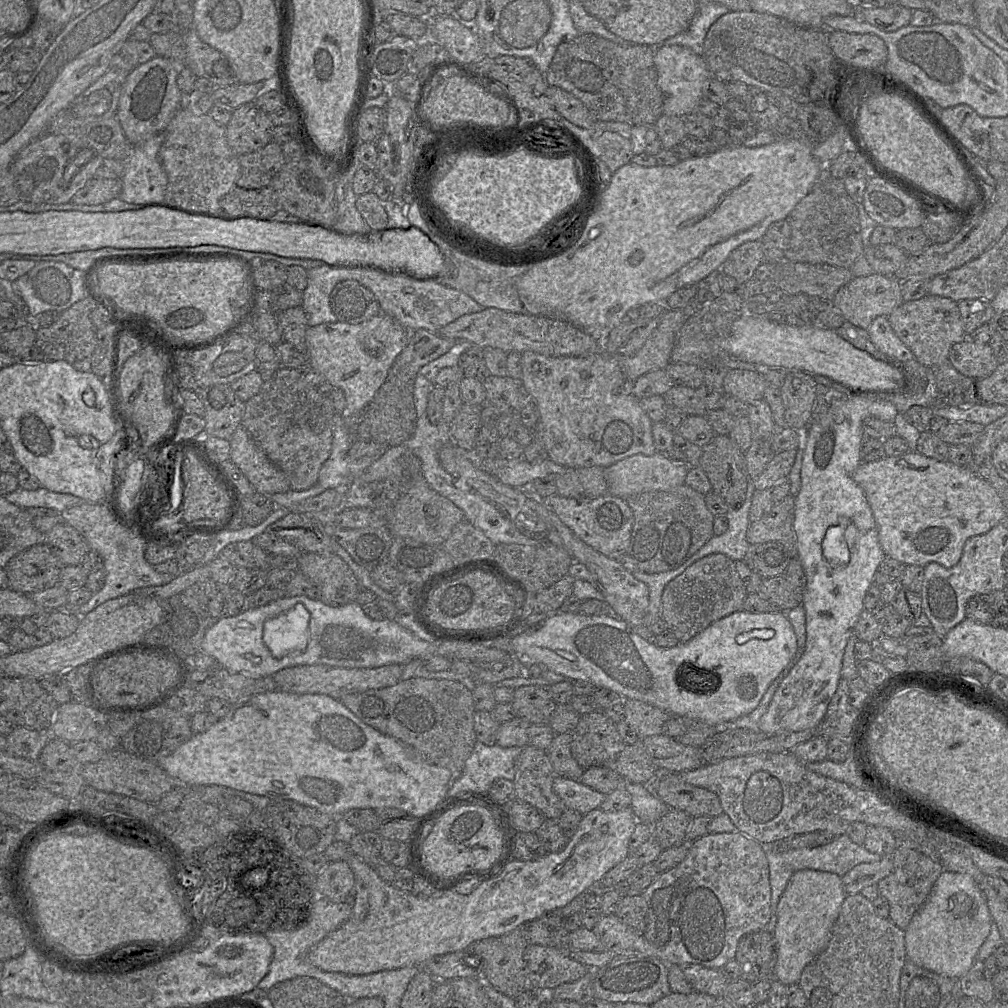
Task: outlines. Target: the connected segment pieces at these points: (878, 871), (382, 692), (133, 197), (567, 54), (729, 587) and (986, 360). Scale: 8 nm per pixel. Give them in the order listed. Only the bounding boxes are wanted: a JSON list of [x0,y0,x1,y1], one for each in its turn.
[[842,857,893,895],[340,678,476,780],[121,131,168,206],[545,34,664,127],[661,553,747,643],[948,338,999,380]]

